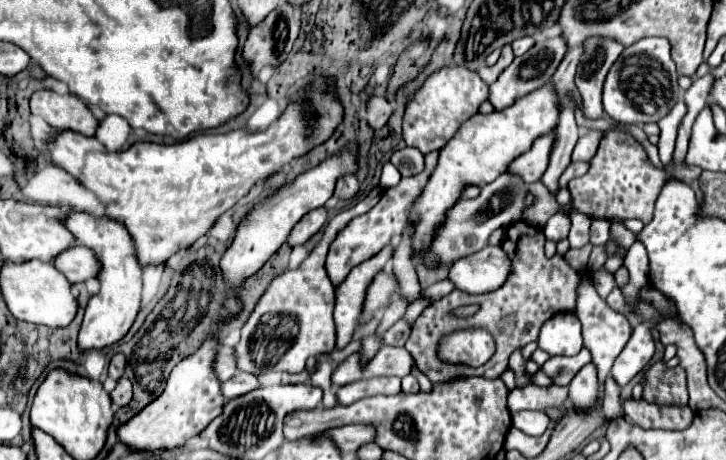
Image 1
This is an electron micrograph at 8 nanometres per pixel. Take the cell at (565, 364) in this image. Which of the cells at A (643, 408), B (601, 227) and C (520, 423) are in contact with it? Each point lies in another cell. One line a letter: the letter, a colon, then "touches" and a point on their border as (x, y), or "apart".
A: apart
B: apart
C: apart

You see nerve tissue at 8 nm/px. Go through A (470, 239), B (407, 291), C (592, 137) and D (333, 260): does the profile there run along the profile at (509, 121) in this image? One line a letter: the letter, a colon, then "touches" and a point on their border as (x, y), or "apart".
A: touches (438, 226)
B: touches (410, 244)
C: apart
D: touches (421, 190)

